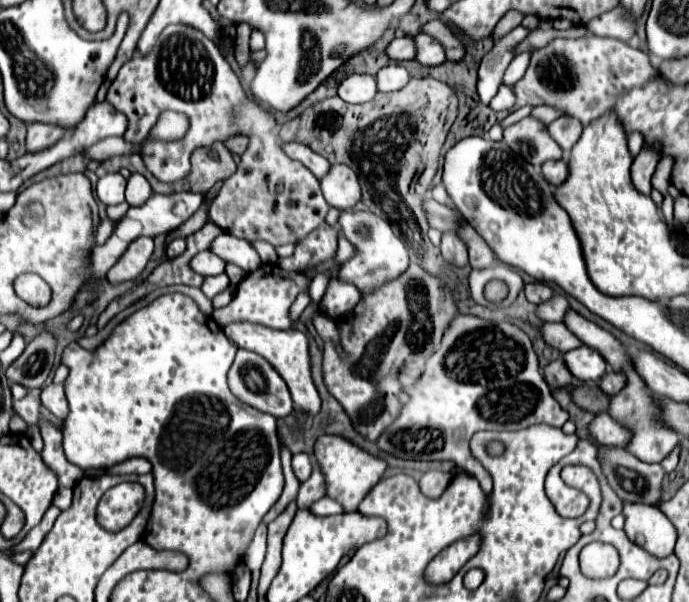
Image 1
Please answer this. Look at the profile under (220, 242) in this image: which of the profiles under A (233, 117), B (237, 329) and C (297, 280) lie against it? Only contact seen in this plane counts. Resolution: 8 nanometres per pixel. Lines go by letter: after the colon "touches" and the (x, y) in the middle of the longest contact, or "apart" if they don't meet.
A: touches (237, 236)
B: apart
C: touches (254, 270)

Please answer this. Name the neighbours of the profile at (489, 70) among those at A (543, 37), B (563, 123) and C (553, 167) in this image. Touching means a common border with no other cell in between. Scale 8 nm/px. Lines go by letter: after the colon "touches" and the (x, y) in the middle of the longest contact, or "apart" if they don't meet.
A: touches (518, 43)
B: apart
C: apart

